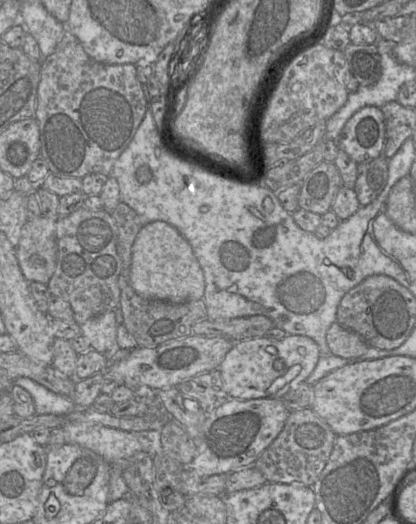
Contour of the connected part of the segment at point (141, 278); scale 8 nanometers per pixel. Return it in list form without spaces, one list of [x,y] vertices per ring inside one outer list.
[[[164,221],[143,225],[132,246],[130,283],[143,298],[170,303],[203,299],[205,280],[203,270],[192,247],[184,236]]]

